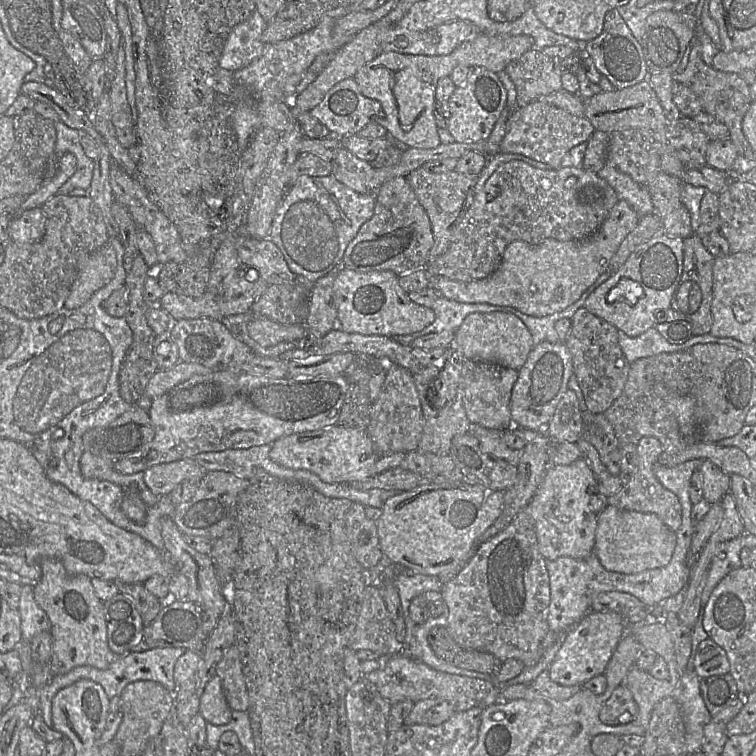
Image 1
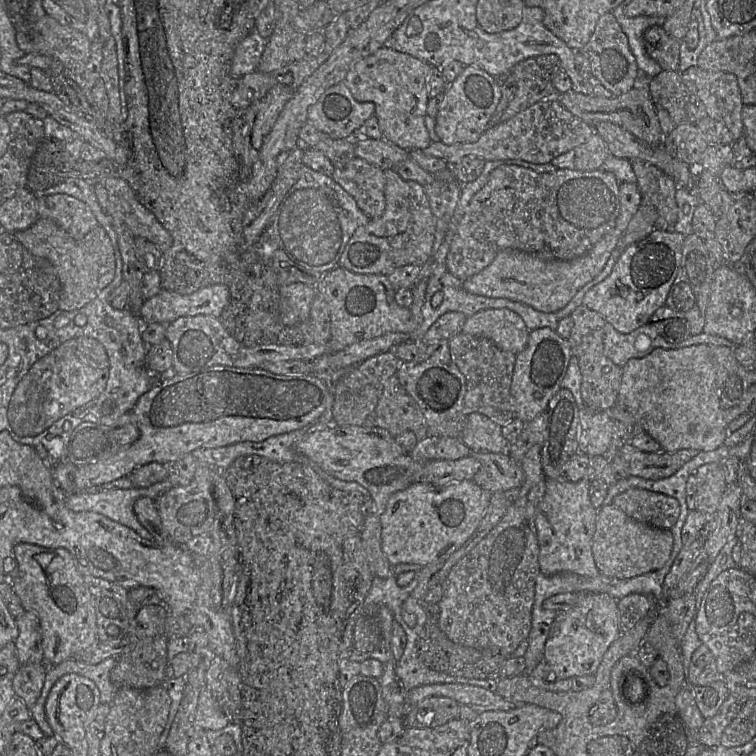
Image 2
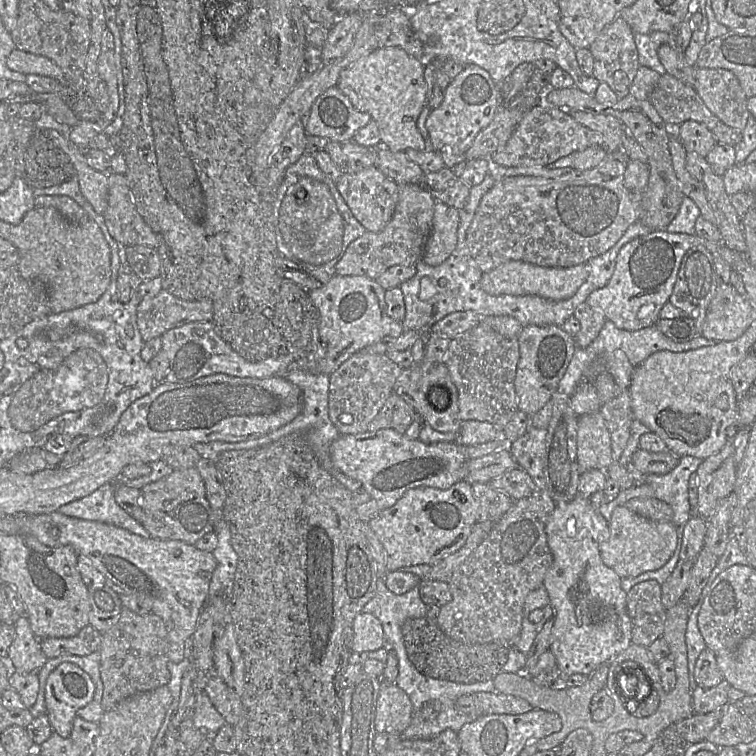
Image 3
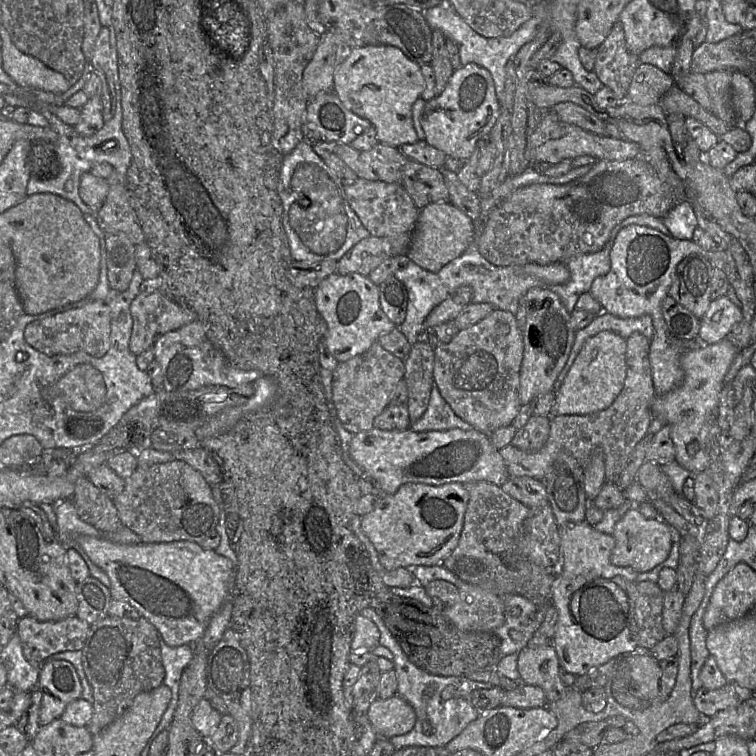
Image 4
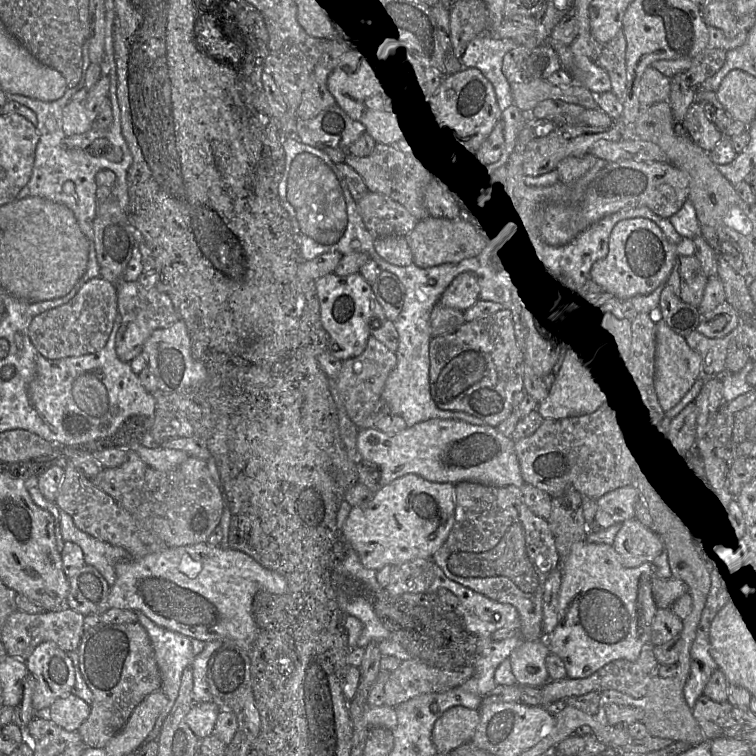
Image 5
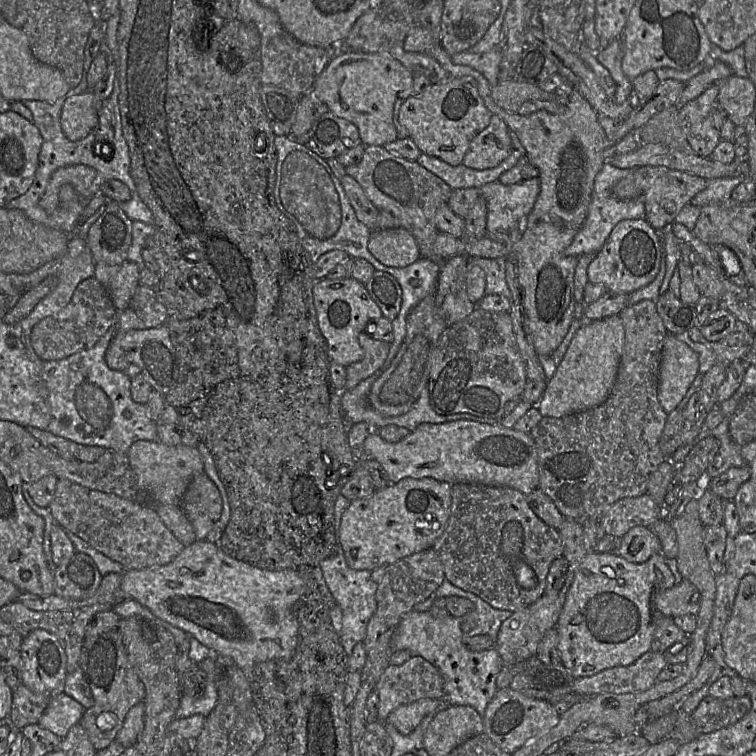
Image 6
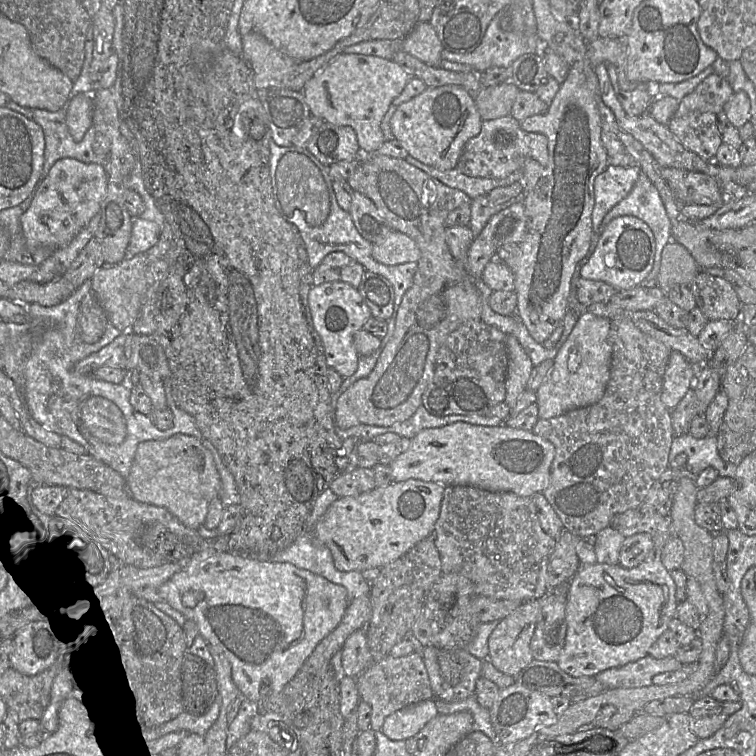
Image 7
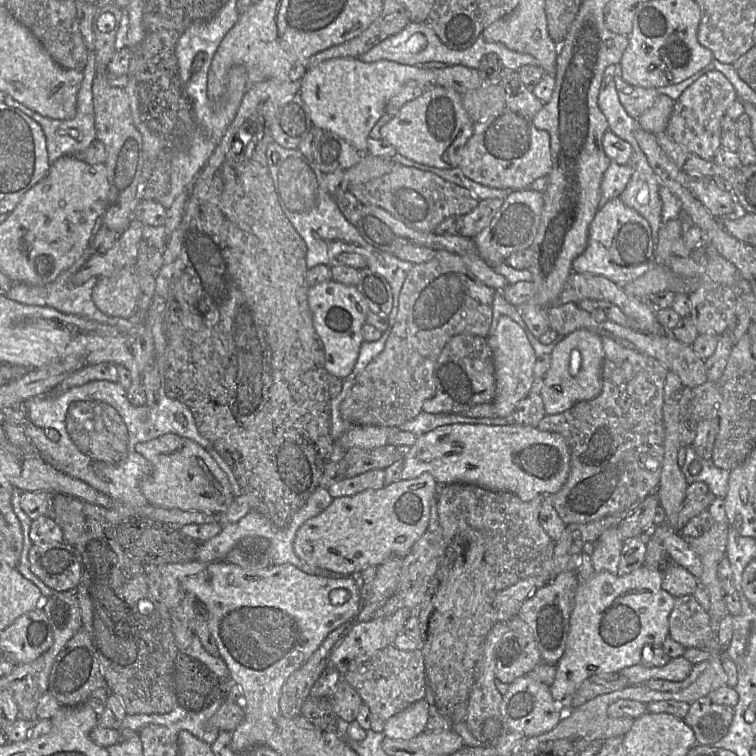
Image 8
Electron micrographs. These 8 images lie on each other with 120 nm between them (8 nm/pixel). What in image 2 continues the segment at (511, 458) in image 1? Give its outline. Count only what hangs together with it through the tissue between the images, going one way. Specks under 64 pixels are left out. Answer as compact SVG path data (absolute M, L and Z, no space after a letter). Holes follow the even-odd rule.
M480 413L466 416L460 439L472 452L509 454L510 451L510 443L504 438L502 428Z

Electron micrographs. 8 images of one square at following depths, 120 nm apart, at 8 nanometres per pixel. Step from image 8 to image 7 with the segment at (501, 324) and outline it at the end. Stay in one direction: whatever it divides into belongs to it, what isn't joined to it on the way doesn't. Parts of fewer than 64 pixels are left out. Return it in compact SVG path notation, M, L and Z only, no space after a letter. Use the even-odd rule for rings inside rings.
M514 335L506 336L508 365L505 380L506 403L510 409L516 406L520 396L527 389L534 365L532 360Z

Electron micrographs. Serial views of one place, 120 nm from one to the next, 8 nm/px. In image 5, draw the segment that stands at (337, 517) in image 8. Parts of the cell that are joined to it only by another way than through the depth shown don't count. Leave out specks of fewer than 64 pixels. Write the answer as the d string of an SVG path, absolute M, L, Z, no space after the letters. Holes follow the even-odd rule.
M408 474L399 479L394 480L390 484L384 486L381 490L374 494L371 502L364 506L353 507L346 522L343 525L343 534L347 541L359 556L360 562L366 569L379 571L383 567L392 567L400 565L420 558L432 558L432 555L444 544L454 524L455 514L455 484L450 483L434 483L427 481L415 474Z

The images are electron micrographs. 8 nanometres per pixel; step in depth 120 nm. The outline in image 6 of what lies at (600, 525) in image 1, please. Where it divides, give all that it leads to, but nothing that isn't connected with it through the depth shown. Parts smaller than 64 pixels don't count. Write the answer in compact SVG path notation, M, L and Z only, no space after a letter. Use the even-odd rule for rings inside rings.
M635 526L631 528L621 539L617 553L631 563L642 564L652 555L662 552L661 542L650 527Z

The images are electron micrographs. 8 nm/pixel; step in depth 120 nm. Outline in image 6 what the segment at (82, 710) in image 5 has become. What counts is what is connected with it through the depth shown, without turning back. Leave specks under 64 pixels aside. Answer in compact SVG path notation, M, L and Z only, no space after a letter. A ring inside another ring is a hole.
M63 691L52 694L38 724L54 734L65 737L70 728L79 723L85 708Z

